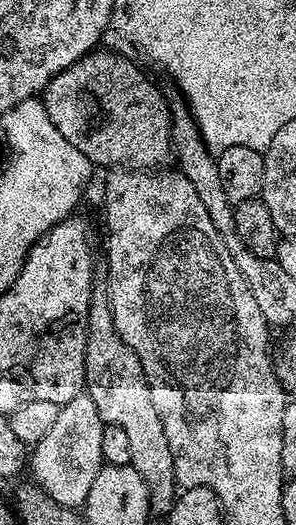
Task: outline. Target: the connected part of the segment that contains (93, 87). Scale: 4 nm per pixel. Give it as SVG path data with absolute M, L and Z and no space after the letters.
M92 51L87 54L86 57L82 57L77 63L73 63L68 69L65 71L61 71L54 79L51 80L50 83L47 84L46 89L43 90L41 94L41 104L45 107L45 111L49 115L49 119L53 123L53 127L57 127L57 131L61 131L61 135L65 135L65 139L69 139L69 143L73 143L73 147L77 147L77 151L81 151L81 155L85 155L85 159L89 159L92 163L92 166L99 167L99 165L115 165L111 167L118 167L123 171L155 171L160 167L166 166L163 165L167 160L171 161L173 157L173 146L171 144L171 108L169 106L168 100L163 99L162 93L159 91L158 87L154 85L153 82L150 81L149 78L146 77L145 74L142 73L141 70L135 66L136 62L132 60L130 57L124 57L120 53L113 53L102 51L103 53L99 53L100 51Z

